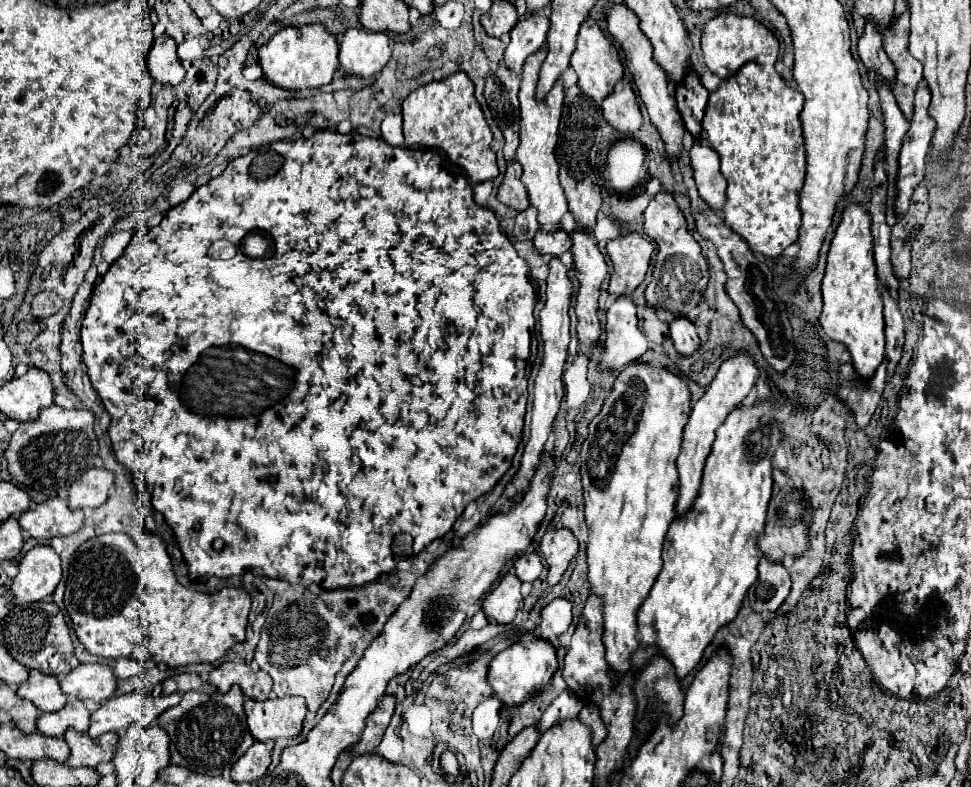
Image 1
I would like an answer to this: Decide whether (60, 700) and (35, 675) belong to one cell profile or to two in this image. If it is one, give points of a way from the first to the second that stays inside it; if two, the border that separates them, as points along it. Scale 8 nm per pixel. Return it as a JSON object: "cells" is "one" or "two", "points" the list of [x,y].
{"cells":"one","points":[[44,690]]}

